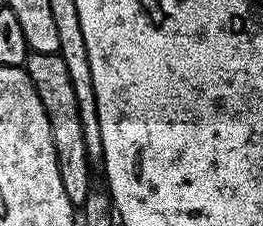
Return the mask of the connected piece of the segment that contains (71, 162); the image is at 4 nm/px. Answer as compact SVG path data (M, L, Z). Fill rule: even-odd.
M30 51L25 58L23 70L29 75L31 85L35 85L35 93L39 93L39 101L43 101L43 109L51 125L51 141L55 145L59 181L63 181L63 189L73 202L74 208L79 209L83 201L87 201L91 186L91 160L87 157L87 145L83 145L83 121L79 121L79 101L75 101L75 88L71 85L71 76L67 74L67 64L63 62L60 53Z

